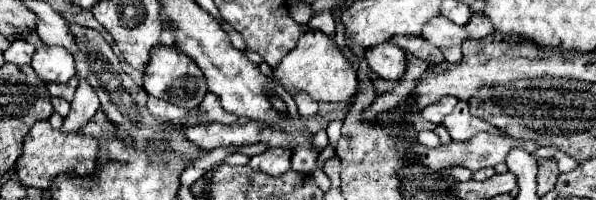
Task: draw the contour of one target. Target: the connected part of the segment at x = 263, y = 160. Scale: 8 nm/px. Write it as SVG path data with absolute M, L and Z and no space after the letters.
M267 149L255 157L251 157L249 165L255 171L263 171L267 175L279 177L291 169L291 151L289 149Z

